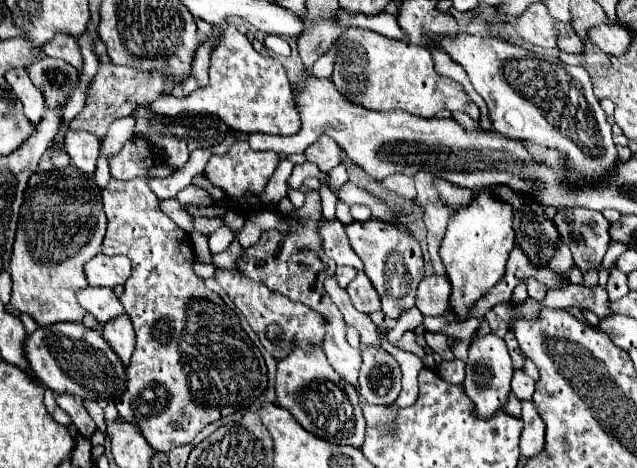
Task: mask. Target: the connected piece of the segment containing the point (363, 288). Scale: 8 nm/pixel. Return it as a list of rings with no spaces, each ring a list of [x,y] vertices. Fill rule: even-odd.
[[[359,271],[357,279],[351,281],[351,285],[347,287],[347,293],[357,311],[361,311],[361,313],[379,311],[379,295],[375,295],[371,281],[363,275],[363,271]]]

